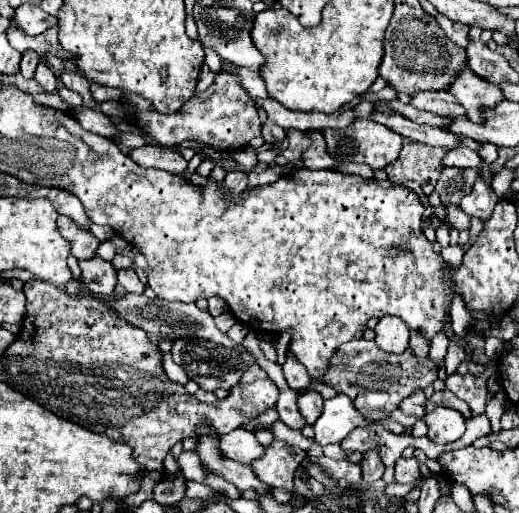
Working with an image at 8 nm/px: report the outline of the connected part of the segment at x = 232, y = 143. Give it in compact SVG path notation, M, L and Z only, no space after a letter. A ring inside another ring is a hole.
M221 71L215 77L213 85L203 95L191 97L189 105L181 107L181 111L177 115L169 117L169 115L161 115L155 111L153 113L139 113L137 125L157 145L167 147L167 149L173 149L175 145L179 145L185 139L193 139L193 141L201 141L201 143L211 145L211 147L219 145L217 149L223 149L223 151L235 151L235 149L247 147L253 137L261 135L261 121L259 121L257 107L255 107L253 99L245 93L245 89L239 85L239 81L227 71ZM159 123L163 123L163 131L161 131Z

